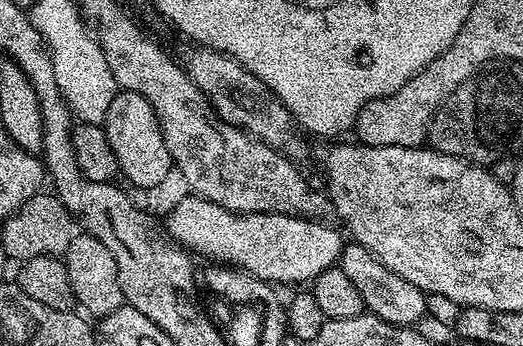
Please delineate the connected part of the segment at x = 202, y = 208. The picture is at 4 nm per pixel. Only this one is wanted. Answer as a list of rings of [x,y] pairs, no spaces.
[[[193,193],[171,206],[164,223],[165,234],[195,256],[211,255],[210,259],[215,264],[241,268],[271,285],[309,284],[341,260],[344,246],[343,232],[329,227],[329,222],[304,219],[300,215],[241,215],[238,211],[230,211],[212,201],[200,199]]]

